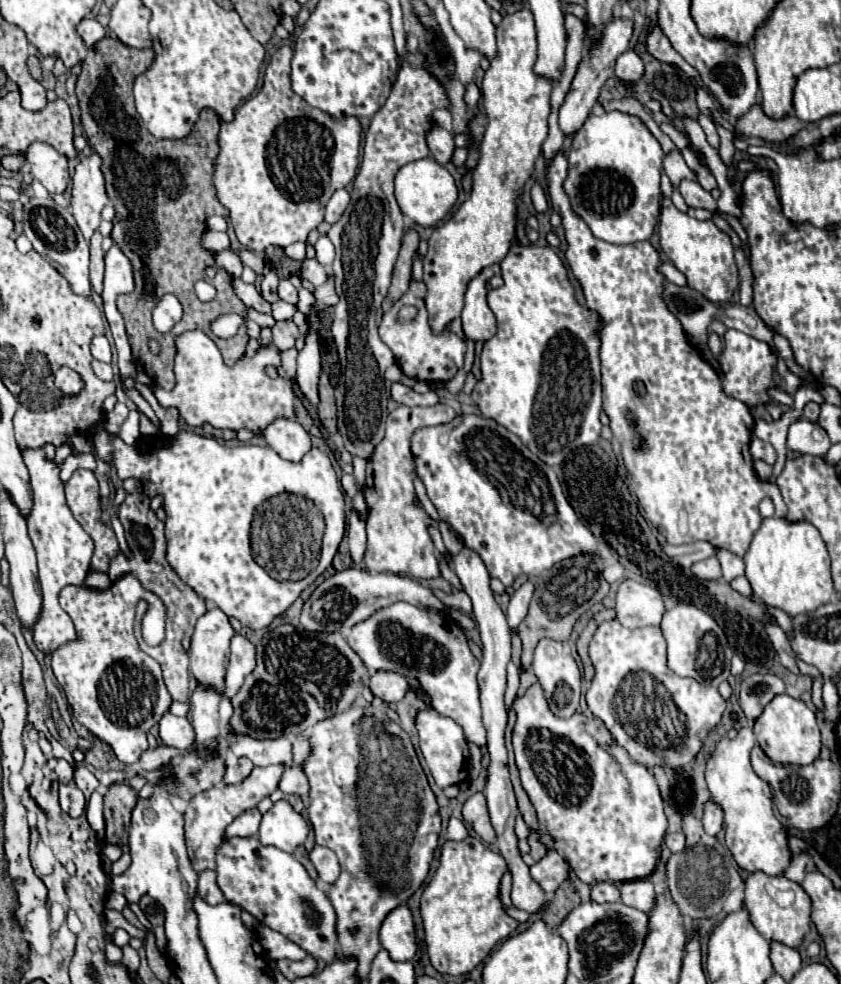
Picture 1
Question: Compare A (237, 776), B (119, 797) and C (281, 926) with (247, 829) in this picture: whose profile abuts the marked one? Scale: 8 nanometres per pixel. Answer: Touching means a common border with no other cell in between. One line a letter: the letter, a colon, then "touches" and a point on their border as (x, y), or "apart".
A: apart
B: apart
C: touches (241, 836)

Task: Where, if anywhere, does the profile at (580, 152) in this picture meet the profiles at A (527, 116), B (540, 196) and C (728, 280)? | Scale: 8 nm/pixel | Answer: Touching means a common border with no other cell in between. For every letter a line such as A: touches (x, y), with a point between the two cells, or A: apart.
A: apart
B: apart
C: touches (659, 215)

